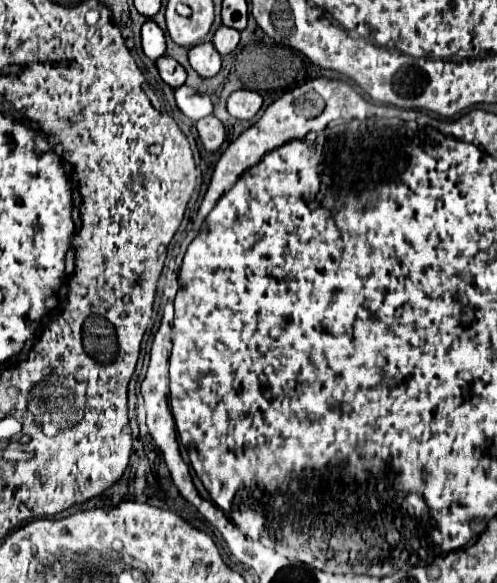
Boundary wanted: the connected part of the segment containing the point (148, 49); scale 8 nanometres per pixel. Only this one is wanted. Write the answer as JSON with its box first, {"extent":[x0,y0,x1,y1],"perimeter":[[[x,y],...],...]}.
{"extent":[141,20,165,60],"perimeter":[[[147,20],[141,28],[141,38],[143,38],[143,52],[149,60],[159,60],[161,56],[165,56],[165,34],[163,30],[153,22],[153,20]]]}

